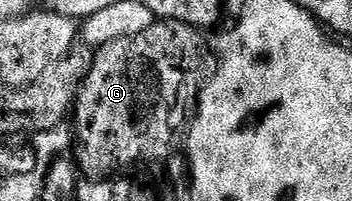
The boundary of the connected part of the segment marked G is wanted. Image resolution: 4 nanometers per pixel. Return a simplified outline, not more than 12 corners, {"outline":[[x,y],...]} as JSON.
{"outline":[[195,25],[95,50],[74,160],[104,179],[177,148],[206,80]]}

